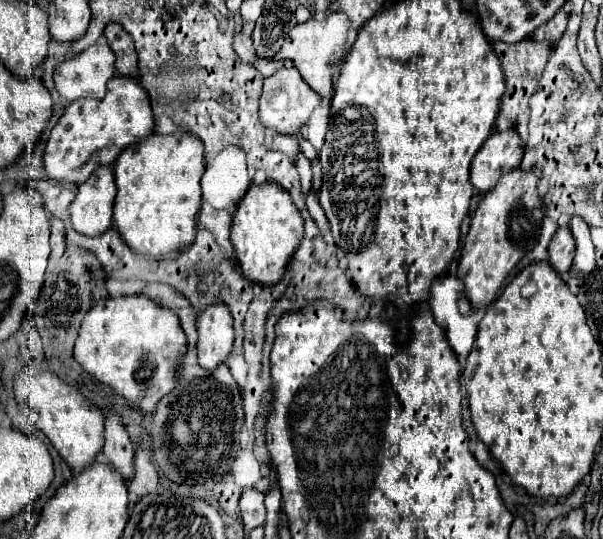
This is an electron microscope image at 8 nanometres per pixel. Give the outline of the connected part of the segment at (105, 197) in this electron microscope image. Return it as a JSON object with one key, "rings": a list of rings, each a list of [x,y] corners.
{"rings":[[[100,167],[86,183],[78,185],[78,195],[70,205],[74,229],[88,237],[106,233],[112,227],[114,197],[114,173],[110,167]]]}

